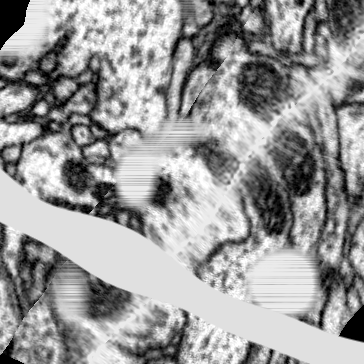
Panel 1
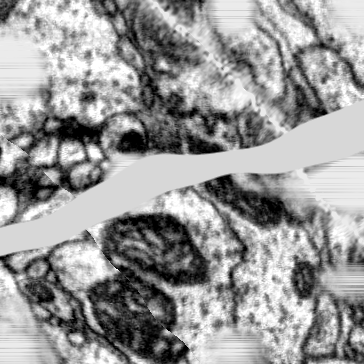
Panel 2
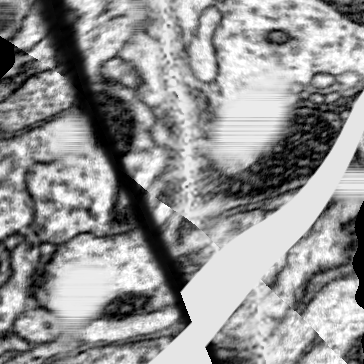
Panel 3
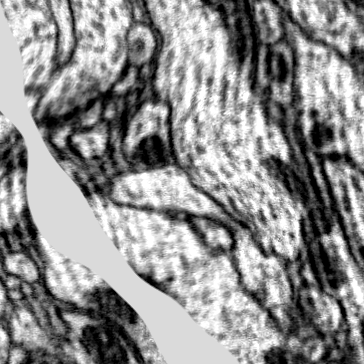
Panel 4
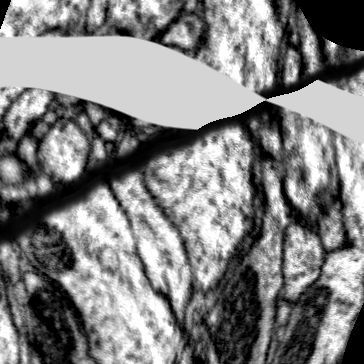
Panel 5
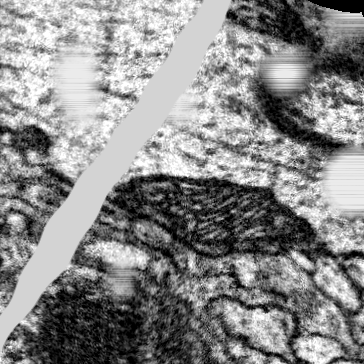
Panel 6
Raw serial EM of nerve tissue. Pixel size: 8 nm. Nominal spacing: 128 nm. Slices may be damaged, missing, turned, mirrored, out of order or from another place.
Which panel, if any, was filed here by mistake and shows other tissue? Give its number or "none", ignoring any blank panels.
6

